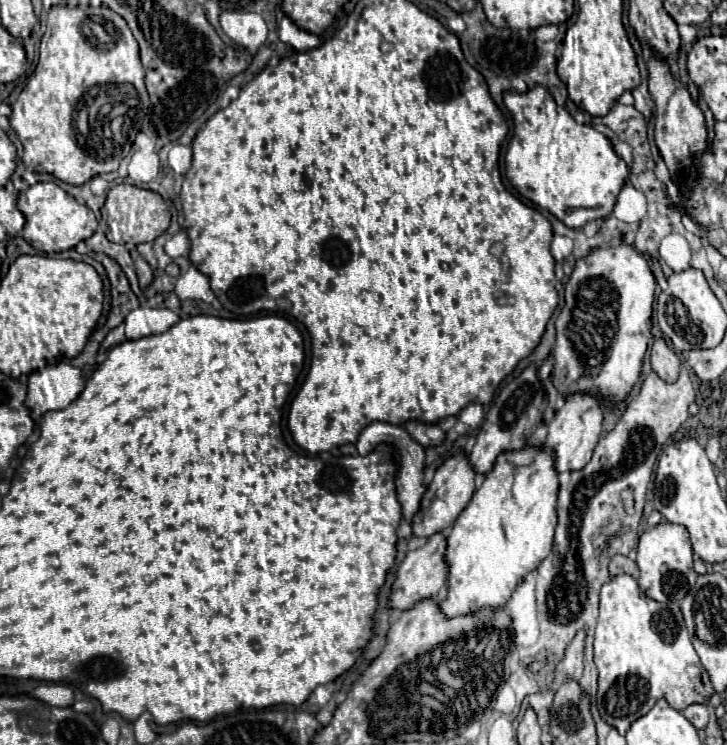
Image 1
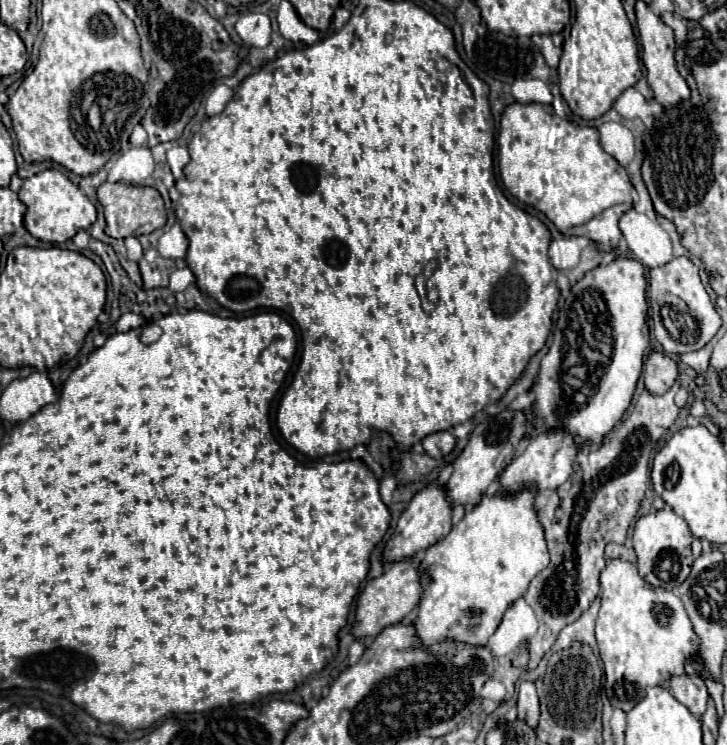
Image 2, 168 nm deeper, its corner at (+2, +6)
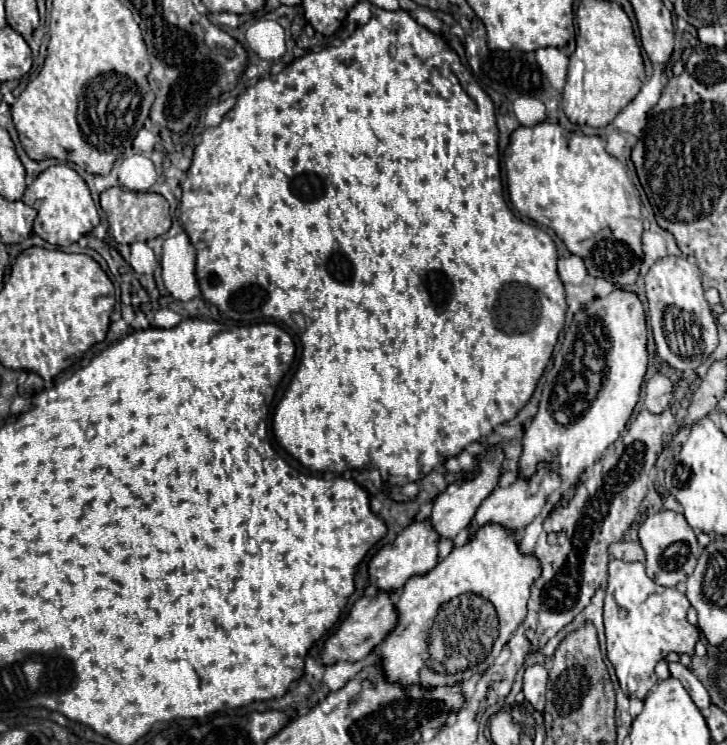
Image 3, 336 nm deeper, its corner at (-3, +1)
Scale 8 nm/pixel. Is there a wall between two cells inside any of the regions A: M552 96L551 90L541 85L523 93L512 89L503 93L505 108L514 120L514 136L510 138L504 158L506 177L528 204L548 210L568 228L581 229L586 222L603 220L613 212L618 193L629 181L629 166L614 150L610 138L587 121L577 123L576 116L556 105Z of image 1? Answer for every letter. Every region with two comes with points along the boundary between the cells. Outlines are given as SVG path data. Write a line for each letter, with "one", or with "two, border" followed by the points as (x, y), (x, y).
A: one

